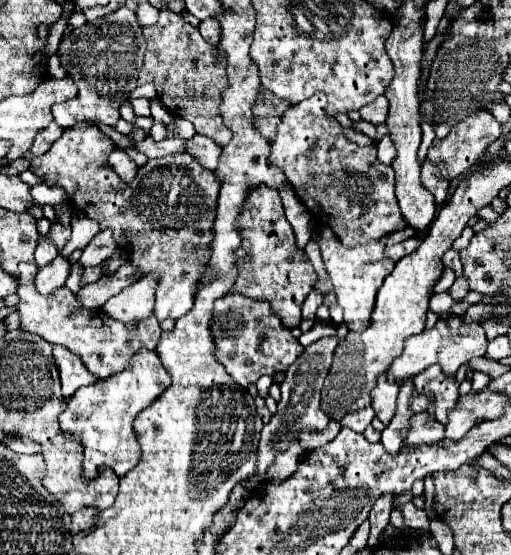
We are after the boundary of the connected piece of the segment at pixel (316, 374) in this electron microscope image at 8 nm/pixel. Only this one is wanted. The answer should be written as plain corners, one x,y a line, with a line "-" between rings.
338,325
338,335
336,337
324,337
312,345
308,345
304,349
304,353
290,365
290,369
286,371
286,379
280,385
282,391
282,399
278,403
278,413
272,415
270,423
264,425
262,429
262,437
260,437
260,447
258,447
258,475
250,477
244,481
244,489
250,491
254,487
254,483
264,479
264,471
266,467
274,461
278,451
284,451
294,439
298,439
300,429
304,427
312,427
312,429
326,429
328,425
328,417
326,413
320,409
320,391
322,391
322,383
328,375
328,369
332,365
332,355
334,355
334,347
338,345
338,341
348,333
346,325

